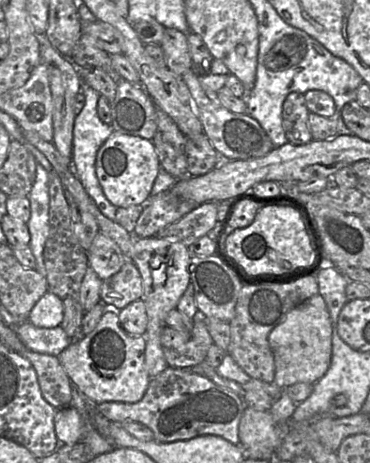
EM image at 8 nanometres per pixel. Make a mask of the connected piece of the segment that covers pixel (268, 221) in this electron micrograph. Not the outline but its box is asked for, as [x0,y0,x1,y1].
[225,206,314,275]

